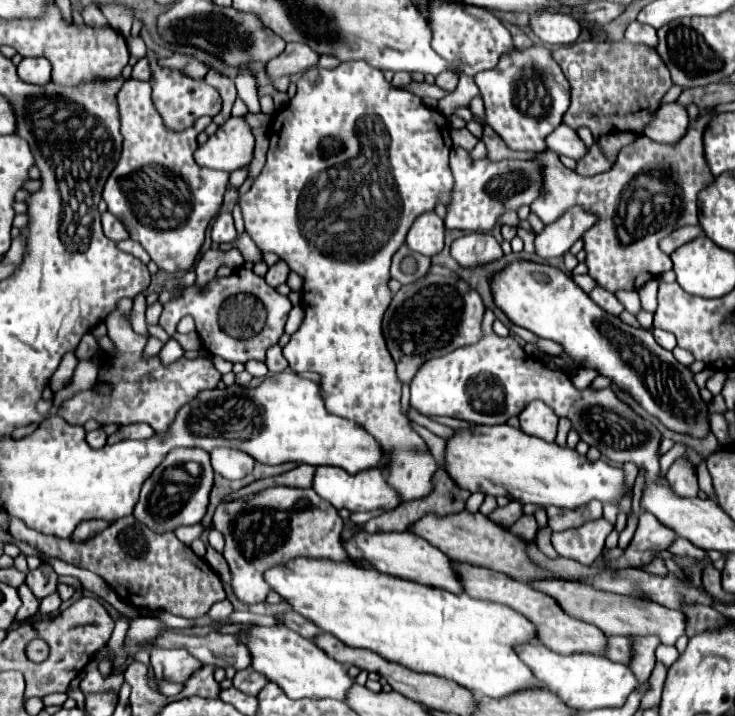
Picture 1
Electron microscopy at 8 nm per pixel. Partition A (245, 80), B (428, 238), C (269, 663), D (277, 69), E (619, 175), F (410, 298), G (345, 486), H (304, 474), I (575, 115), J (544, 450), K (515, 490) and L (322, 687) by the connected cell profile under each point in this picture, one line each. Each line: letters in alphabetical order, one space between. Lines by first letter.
A
B
C L
D
E
F
G
H
I
J K

